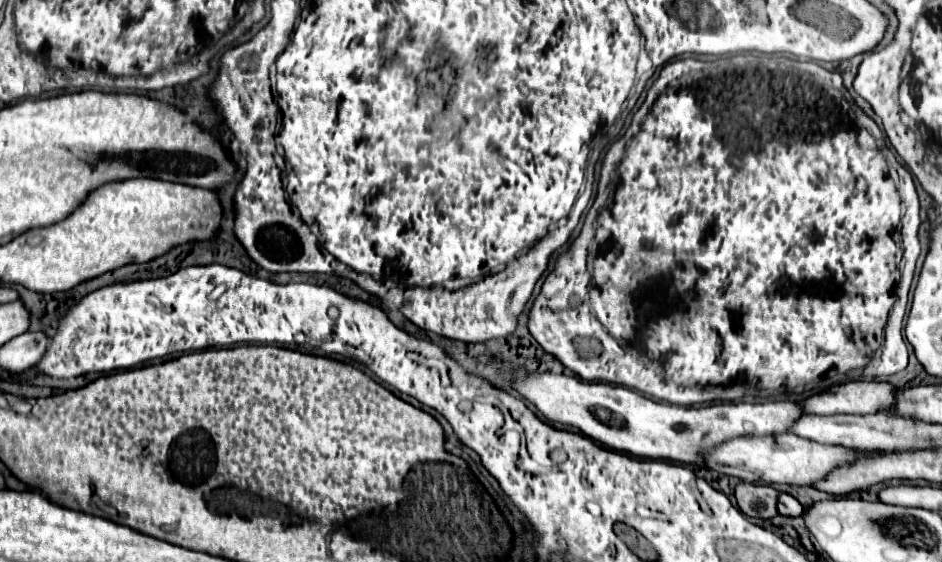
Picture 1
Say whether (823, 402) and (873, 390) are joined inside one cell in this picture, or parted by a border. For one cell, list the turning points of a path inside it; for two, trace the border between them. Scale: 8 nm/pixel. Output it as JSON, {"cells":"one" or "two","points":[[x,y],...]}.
{"cells":"one","points":[[854,404]]}

